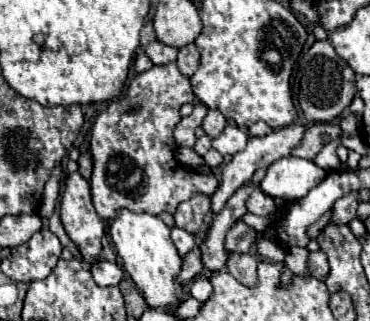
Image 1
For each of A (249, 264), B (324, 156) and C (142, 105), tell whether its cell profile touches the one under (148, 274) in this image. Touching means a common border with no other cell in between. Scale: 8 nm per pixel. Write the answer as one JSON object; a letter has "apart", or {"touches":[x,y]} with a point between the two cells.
{"A":"apart","B":"apart","C":{"touches":[133,210]}}

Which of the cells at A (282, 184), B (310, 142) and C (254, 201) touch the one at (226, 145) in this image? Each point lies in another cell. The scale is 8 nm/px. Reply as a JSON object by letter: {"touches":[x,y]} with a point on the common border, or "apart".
{"A":"apart","B":"apart","C":"apart"}

